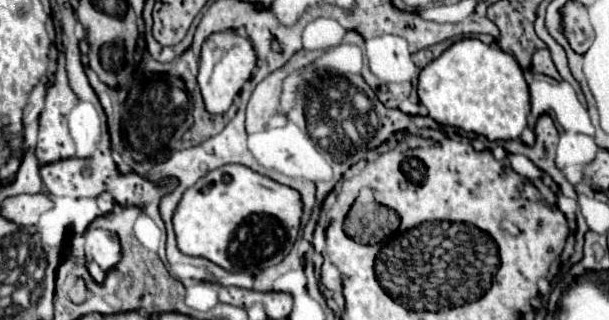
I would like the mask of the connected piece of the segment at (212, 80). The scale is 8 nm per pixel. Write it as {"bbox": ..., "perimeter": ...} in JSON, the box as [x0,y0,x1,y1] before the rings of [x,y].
{"bbox":[198,31,256,115],"perimeter":[[[220,31],[212,33],[200,53],[198,61],[198,85],[206,103],[206,109],[214,115],[226,113],[228,107],[232,105],[234,97],[240,93],[242,85],[250,79],[252,71],[256,68],[256,53],[252,49],[252,43],[246,37],[238,37],[232,31]]]}

